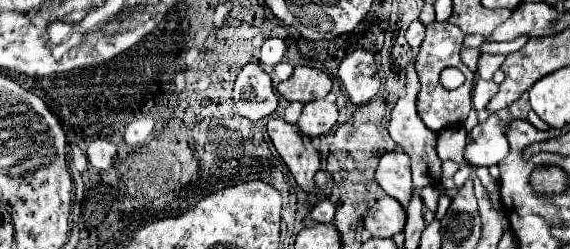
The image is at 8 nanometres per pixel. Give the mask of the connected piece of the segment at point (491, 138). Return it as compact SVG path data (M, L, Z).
M492 114L486 122L474 126L466 138L464 160L472 166L494 166L508 154L508 140L504 136L504 128L496 114Z

